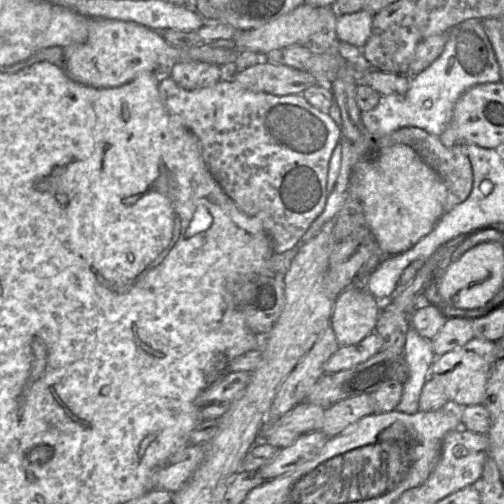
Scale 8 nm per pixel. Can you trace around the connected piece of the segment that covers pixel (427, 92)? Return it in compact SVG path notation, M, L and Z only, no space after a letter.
M471 18L453 26L448 31L448 39L442 54L428 68L410 78L406 94L380 96L378 104L372 110L363 111L361 118L367 130L374 135L384 135L400 128L416 127L439 137L452 119L455 103L466 90L478 84L501 82L500 67L484 31L482 20Z

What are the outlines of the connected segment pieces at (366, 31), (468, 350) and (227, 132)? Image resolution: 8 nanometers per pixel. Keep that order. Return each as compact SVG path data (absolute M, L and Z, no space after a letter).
M365 10L338 14L336 33L339 40L362 49L370 36L373 16Z
M473 338L464 346L438 356L432 364L429 379L443 386L449 402L461 406L482 404L490 370L496 359L496 342Z
M169 75L161 79L158 89L168 112L198 139L202 157L224 192L240 210L262 221L270 236L273 252L282 254L297 246L325 207L328 165L342 137L340 127L327 113L312 106L302 94L253 92L235 81L224 79L210 87L186 90Z

